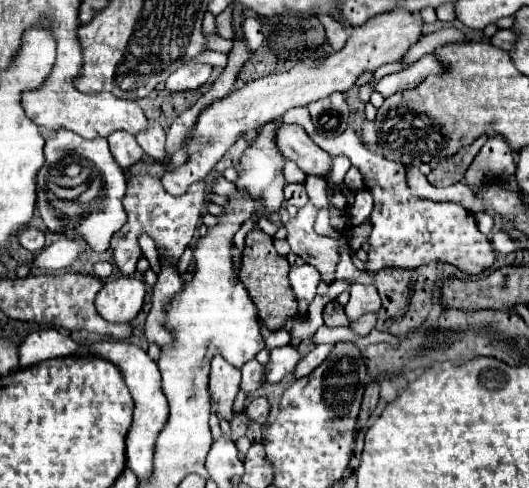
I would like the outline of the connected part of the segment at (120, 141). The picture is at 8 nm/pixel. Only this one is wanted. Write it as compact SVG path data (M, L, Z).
M117 130L117 132L109 134L107 140L109 140L111 152L113 152L113 156L115 156L115 160L119 162L121 168L129 170L129 168L135 166L137 162L141 162L141 158L143 158L141 146L137 144L135 136L131 136L129 132Z

